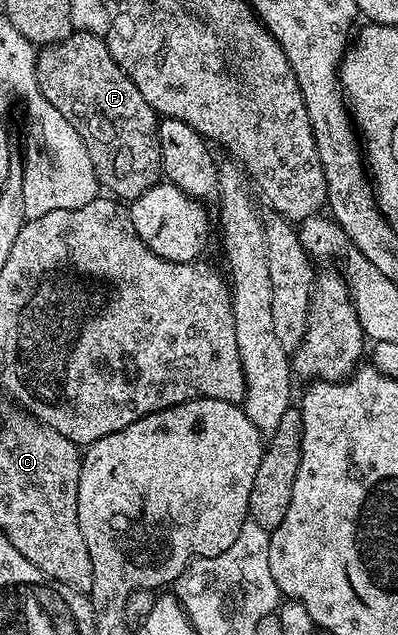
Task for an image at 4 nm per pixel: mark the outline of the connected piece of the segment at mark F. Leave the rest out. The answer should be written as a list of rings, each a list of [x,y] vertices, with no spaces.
[[[74,31],[63,41],[44,44],[36,59],[36,79],[40,92],[83,137],[91,155],[98,186],[114,198],[124,202],[144,198],[147,189],[156,186],[162,178],[162,146],[159,143],[160,116],[143,98],[135,83],[111,56],[108,42],[89,31]]]

